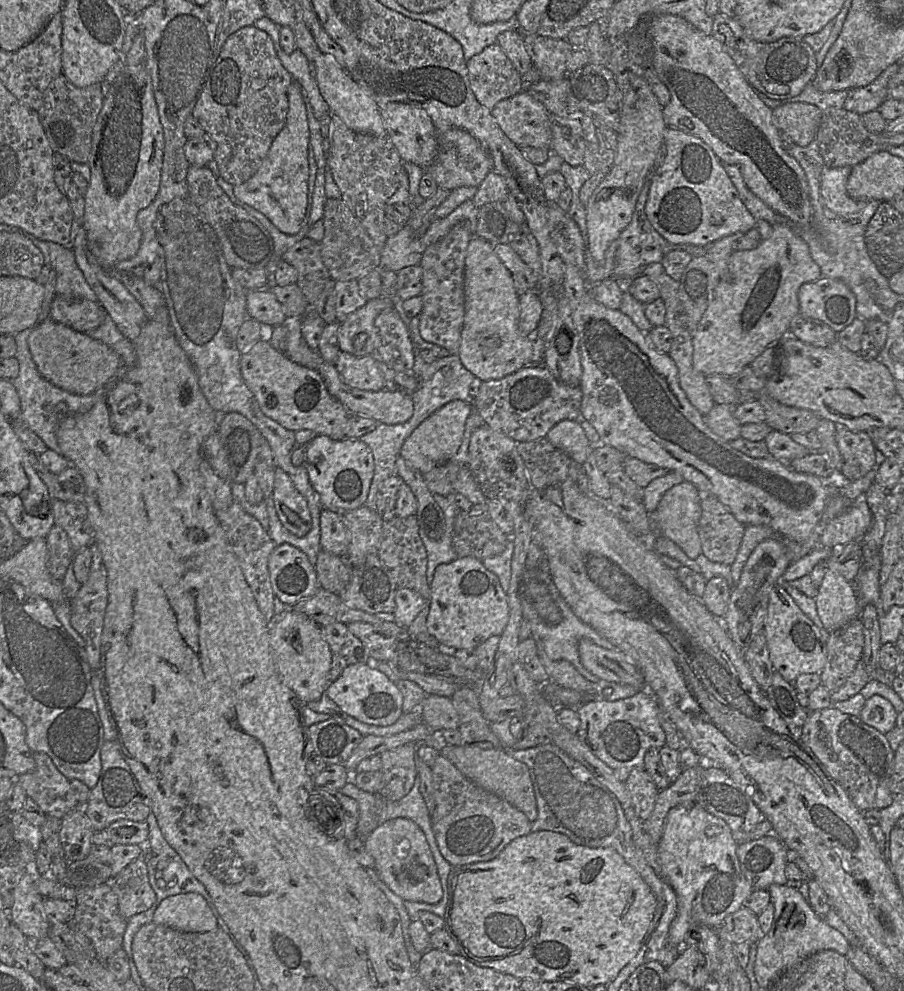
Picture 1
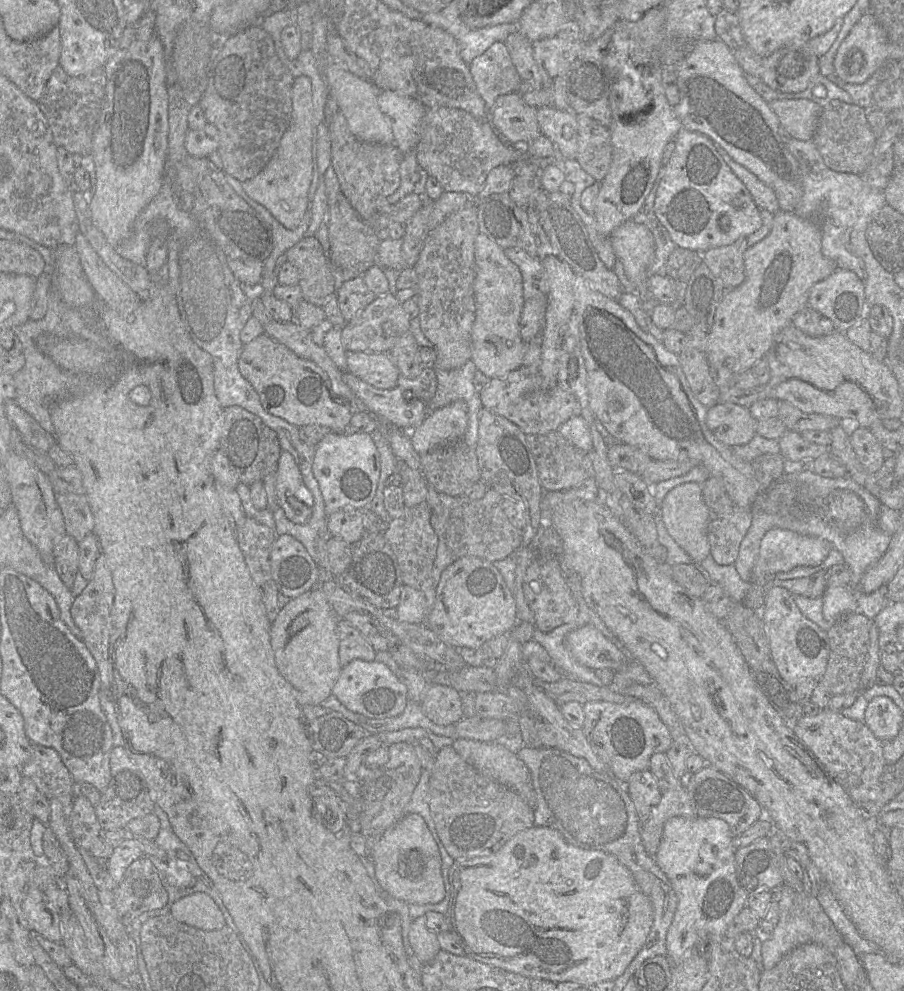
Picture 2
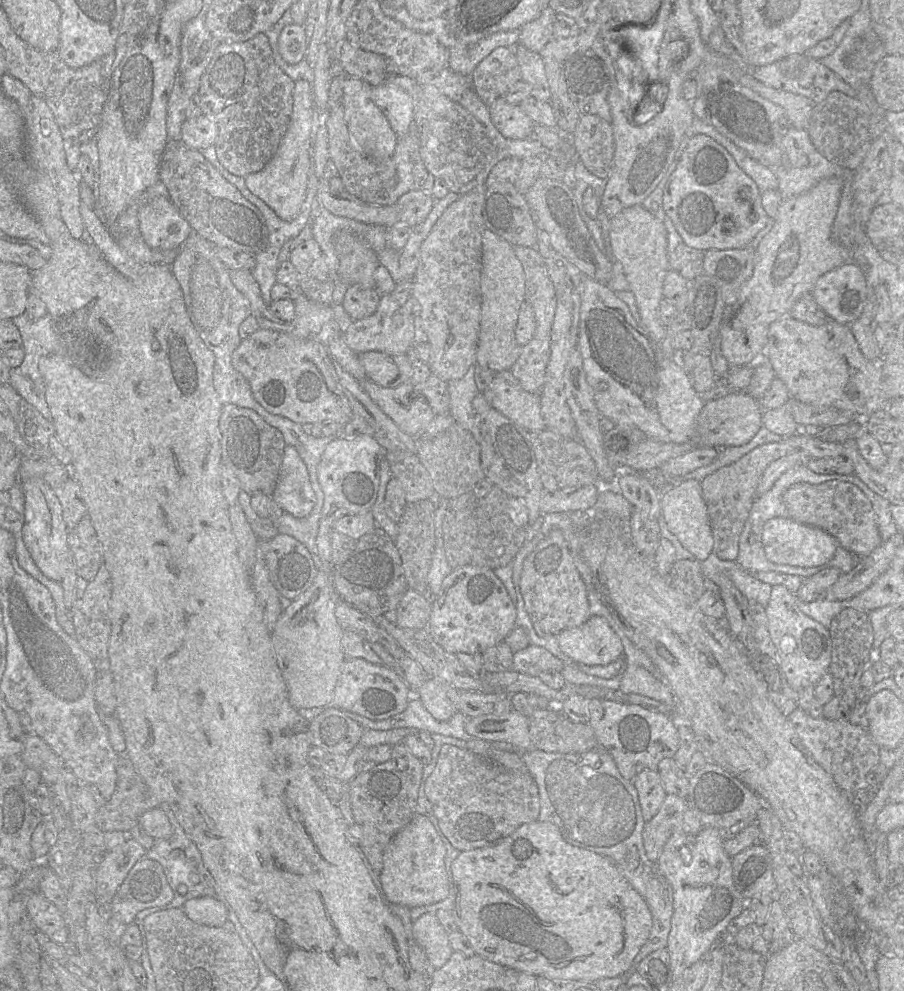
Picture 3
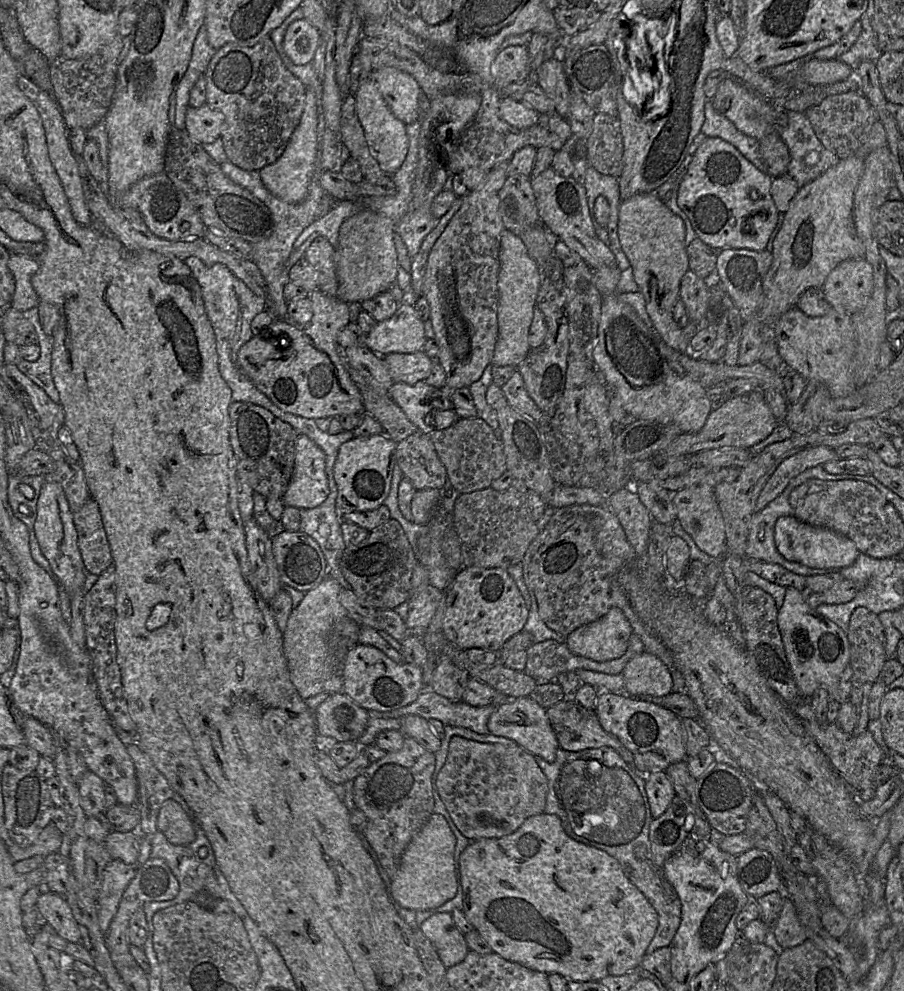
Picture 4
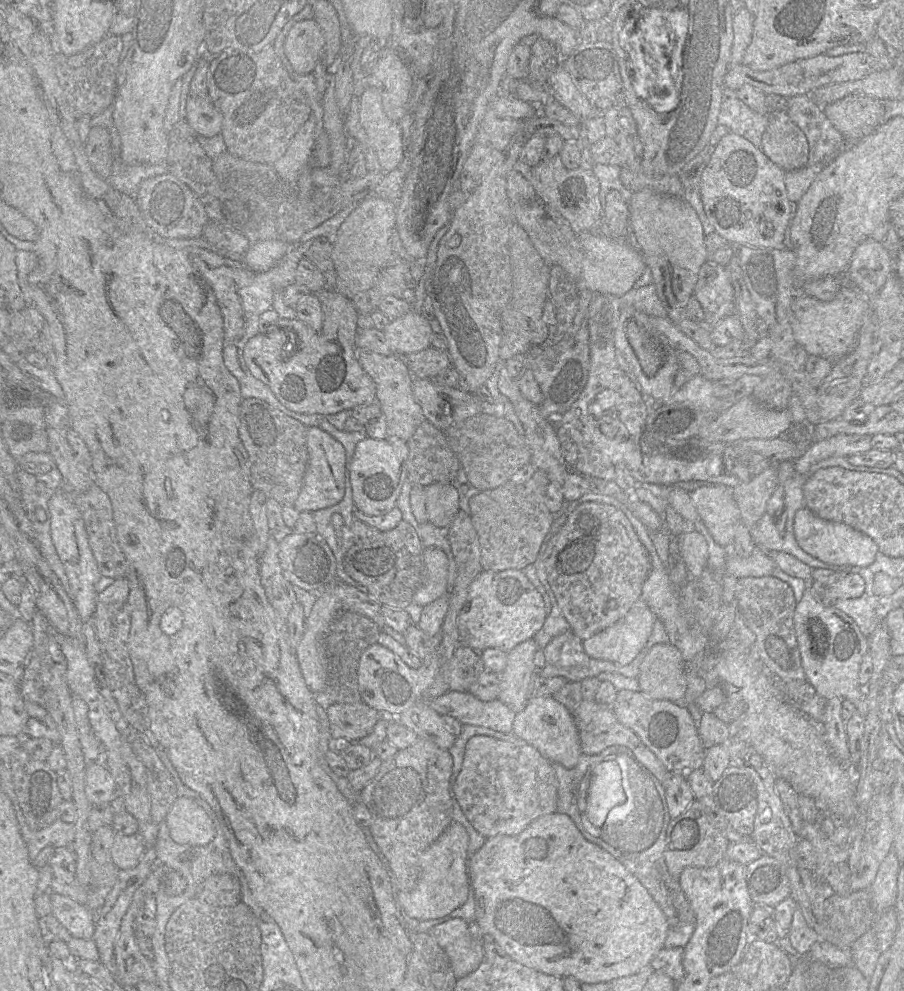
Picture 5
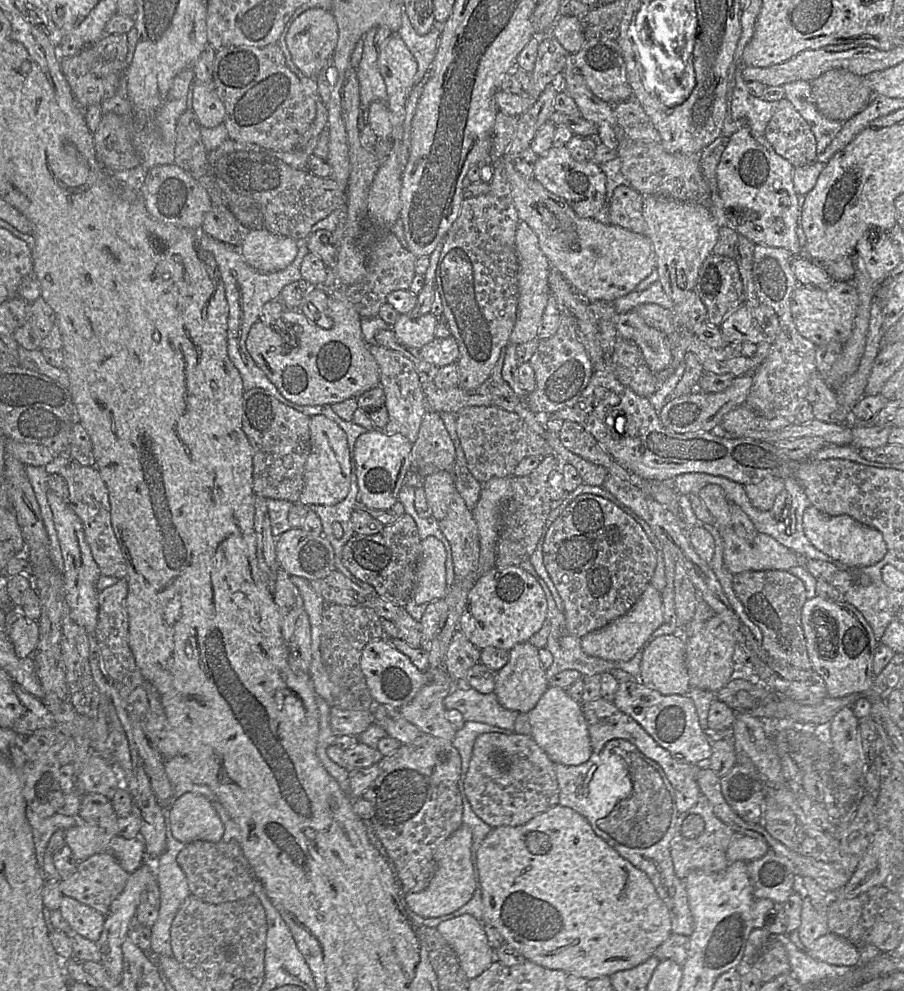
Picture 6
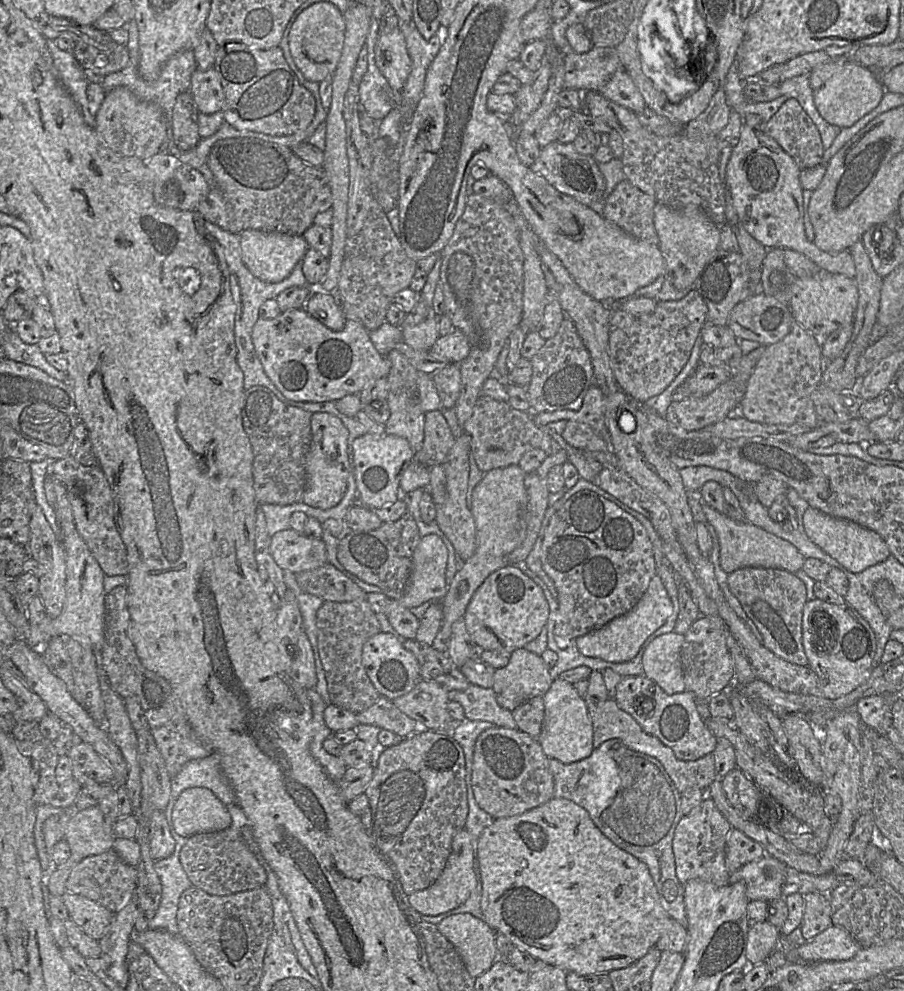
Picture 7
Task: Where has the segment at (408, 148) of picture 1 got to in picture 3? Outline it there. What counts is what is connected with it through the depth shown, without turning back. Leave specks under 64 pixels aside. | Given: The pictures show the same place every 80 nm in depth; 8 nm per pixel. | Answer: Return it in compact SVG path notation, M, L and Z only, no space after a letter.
M385 81L373 87L371 99L387 117L393 130L400 136L410 131L414 121L414 98L396 84Z

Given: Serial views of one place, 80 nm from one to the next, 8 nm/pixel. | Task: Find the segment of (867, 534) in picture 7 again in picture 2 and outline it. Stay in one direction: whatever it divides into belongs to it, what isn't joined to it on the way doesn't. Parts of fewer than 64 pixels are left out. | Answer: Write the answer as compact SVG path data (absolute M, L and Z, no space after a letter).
M782 528L770 529L763 537L759 555L751 572L750 589L743 599L743 604L753 610L761 610L764 605L768 582L775 579L779 572L788 572L798 566L815 567L828 556L832 545L821 538L805 536Z

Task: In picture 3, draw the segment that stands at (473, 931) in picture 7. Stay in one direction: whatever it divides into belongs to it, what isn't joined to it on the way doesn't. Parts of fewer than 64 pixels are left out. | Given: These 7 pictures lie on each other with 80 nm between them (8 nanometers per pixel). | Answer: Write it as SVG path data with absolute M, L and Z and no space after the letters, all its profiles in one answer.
M424 914L414 921L412 933L413 940L423 948L434 969L439 969L446 964L454 952L448 933L435 914Z

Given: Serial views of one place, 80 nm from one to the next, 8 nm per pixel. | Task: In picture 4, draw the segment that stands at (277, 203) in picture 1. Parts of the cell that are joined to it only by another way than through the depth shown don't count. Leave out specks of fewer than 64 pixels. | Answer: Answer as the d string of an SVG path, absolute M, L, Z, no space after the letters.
M306 88L305 106L299 124L293 131L282 155L272 164L259 170L260 178L266 189L278 199L288 204L301 202L308 193L309 181L313 174L318 151L317 112L318 99L312 90Z

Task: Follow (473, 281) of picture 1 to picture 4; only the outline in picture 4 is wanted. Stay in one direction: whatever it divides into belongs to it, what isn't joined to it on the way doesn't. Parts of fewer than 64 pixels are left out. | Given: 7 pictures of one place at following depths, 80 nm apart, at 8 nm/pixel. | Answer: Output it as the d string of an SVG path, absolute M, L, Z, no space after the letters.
M505 228L500 237L499 263L498 335L490 366L517 367L530 350L527 337L536 304L539 275L536 262L528 255L522 239Z

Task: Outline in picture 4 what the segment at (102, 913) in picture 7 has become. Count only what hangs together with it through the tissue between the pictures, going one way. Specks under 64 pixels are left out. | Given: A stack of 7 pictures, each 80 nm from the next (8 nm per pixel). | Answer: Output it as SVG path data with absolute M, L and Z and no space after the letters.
M45 884L40 886L41 894L36 907L44 923L53 927L56 933L70 943L82 943L82 933L65 897L50 892Z

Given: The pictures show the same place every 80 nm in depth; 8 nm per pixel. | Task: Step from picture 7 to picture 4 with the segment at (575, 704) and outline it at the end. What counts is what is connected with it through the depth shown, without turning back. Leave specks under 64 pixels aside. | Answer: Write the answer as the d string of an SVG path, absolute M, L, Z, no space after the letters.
M529 696L504 701L495 707L487 724L488 734L508 738L527 752L548 762L556 759L560 749L556 734L547 716L547 710Z

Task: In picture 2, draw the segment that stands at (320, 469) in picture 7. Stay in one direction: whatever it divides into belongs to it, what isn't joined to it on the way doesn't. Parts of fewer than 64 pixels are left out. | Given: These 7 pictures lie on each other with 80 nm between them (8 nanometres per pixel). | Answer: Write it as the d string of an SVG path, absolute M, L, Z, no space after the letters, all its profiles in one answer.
M282 452L278 460L275 494L279 508L291 522L305 524L309 521L313 495L304 484L297 462L289 452Z

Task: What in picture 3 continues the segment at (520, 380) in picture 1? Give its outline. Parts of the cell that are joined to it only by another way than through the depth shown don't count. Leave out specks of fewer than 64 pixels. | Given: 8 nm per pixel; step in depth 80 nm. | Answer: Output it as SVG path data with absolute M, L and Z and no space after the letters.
M512 371L496 373L484 396L493 408L528 431L547 429L541 414L541 394L526 391Z

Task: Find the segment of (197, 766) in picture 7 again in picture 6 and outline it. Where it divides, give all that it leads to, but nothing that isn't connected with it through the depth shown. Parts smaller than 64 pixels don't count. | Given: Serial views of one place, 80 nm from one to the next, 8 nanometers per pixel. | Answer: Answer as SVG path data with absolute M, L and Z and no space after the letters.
M179 756L172 759L163 759L165 773L172 786L173 799L185 793L195 793L207 798L210 802L218 801L215 794L205 785L193 783L184 771L184 760Z

